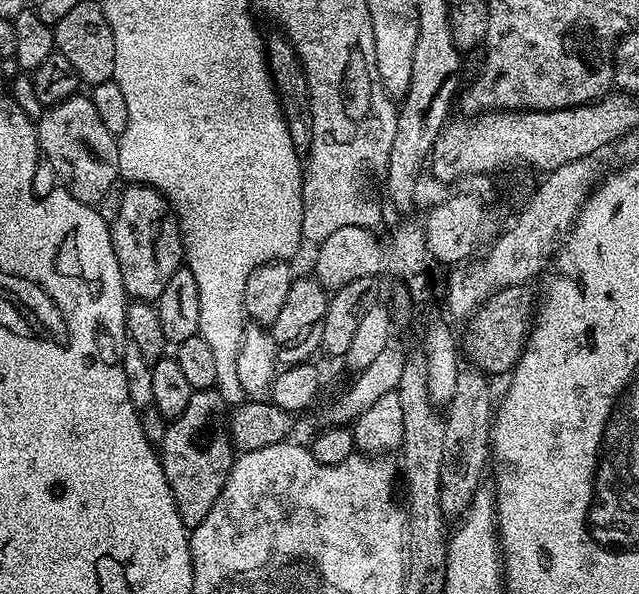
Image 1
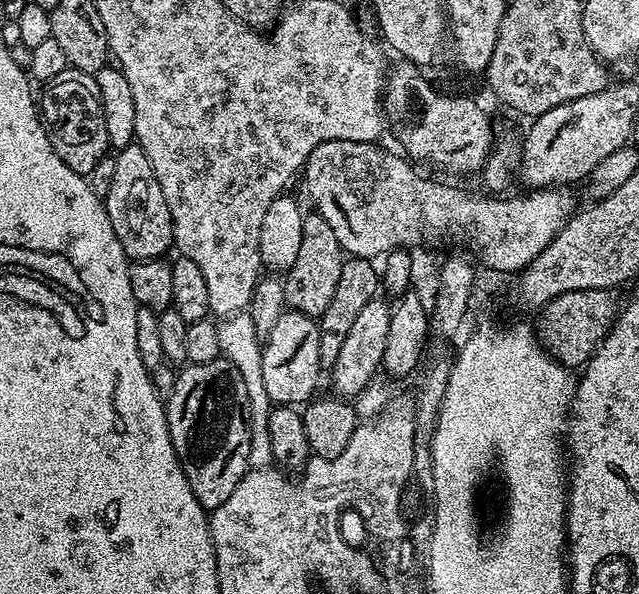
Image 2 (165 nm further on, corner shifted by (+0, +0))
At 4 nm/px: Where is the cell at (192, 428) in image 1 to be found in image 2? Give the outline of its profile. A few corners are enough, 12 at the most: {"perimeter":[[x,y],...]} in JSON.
{"perimeter":[[181,367],[166,411],[194,498],[222,506],[250,471],[246,382]]}

